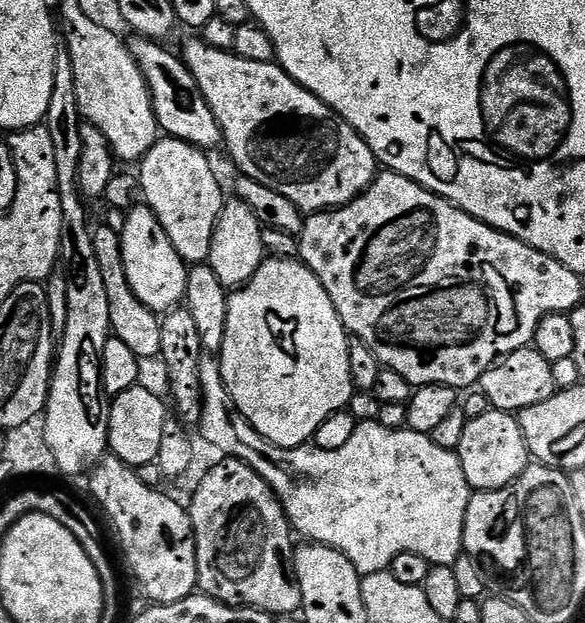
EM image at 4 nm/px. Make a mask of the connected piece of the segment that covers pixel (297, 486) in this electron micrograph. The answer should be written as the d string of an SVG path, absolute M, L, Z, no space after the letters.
M203 357L200 380L200 431L206 437L207 444L223 450L226 458L239 458L251 466L277 494L291 527L301 537L302 534L306 537L303 539L339 550L362 576L389 571L392 560L396 560L400 552L416 552L416 556L424 556L431 566L453 566L464 552L464 516L468 512L472 491L457 453L440 448L440 444L432 441L429 434L409 428L393 430L378 421L359 422L352 440L348 440L348 444L339 450L320 450L313 444L285 450L260 436L248 419L234 409L230 393L222 383L222 368L217 357Z

